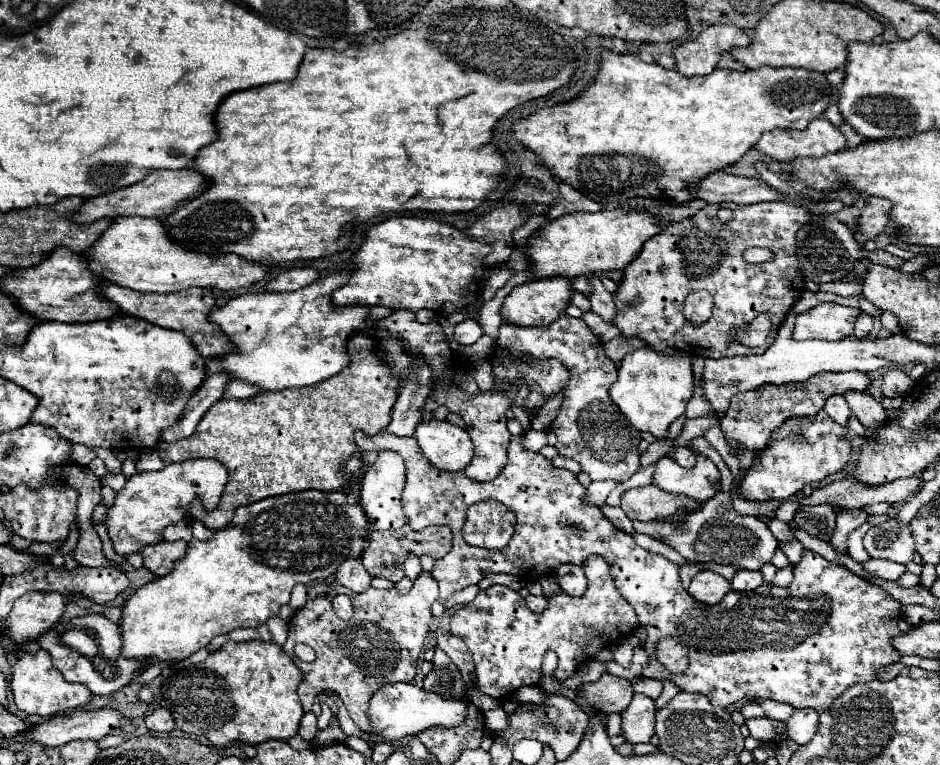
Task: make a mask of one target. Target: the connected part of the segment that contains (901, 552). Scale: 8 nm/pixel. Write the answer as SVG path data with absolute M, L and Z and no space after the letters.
M890 517L878 527L870 527L864 537L864 547L874 559L888 559L896 563L908 563L914 559L914 539L910 525Z

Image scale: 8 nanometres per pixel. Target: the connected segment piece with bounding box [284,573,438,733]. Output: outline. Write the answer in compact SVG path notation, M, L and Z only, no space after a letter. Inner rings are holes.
M422 573L412 589L408 593L400 593L398 589L388 589L388 591L382 591L382 589L374 589L370 587L368 591L364 593L358 593L354 595L350 589L346 587L340 587L340 585L332 585L328 593L324 595L318 595L314 599L308 599L306 605L294 613L294 617L290 619L288 623L288 639L284 643L284 651L294 659L294 663L304 671L304 681L300 683L298 687L298 695L300 695L300 701L302 701L302 707L304 711L310 711L312 709L312 701L318 693L324 693L326 689L336 693L342 703L346 705L352 721L364 731L364 733L372 733L372 725L370 725L370 717L368 717L368 701L370 697L386 683L394 683L394 681L412 681L414 675L416 675L416 661L420 657L420 651L422 651L422 645L424 645L424 639L426 635L430 633L430 627L434 623L434 617L432 617L432 611L430 611L430 605L438 599L438 585L436 581L428 575L428 573ZM336 595L348 595L352 599L352 605L354 605L354 615L350 621L342 621L340 617L336 617L334 609L332 609L332 599ZM296 643L306 643L310 645L314 651L316 651L316 661L314 663L302 663L296 655L294 655L294 645Z

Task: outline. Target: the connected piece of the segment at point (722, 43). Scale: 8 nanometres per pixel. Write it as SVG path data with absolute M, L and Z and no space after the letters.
M712 25L700 33L698 39L686 41L674 49L676 71L692 77L692 75L710 75L722 53L732 47L750 45L752 37L734 25Z

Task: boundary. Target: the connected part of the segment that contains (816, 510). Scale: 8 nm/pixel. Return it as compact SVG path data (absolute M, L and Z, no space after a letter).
M804 505L798 509L794 521L800 529L804 529L806 533L818 537L818 539L826 539L832 535L834 531L834 507L832 505Z

